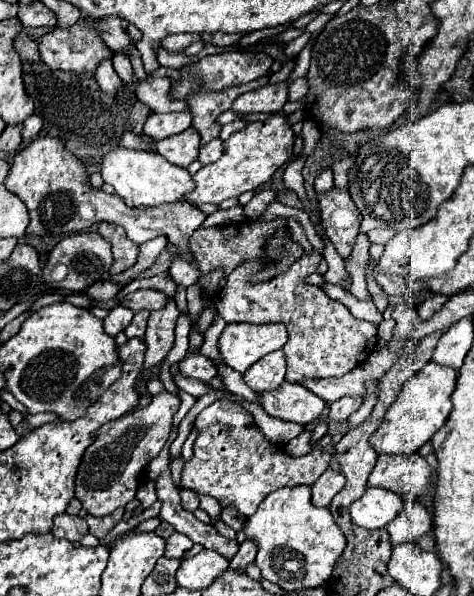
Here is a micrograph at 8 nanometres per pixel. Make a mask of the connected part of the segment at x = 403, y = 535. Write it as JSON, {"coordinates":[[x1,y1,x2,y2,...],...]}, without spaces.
{"coordinates":[[406,500,406,508,400,512,398,520,392,520,386,526,390,534,390,544,416,542,420,536,432,530,432,516,426,512,420,500]]}

